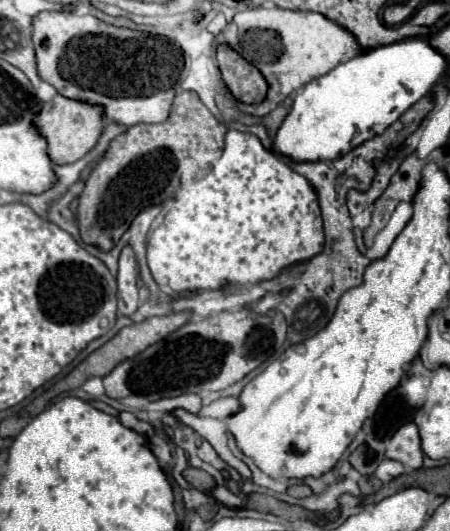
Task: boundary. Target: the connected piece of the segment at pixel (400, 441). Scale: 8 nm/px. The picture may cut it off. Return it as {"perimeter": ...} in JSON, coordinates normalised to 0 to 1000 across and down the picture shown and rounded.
{"perimeter":[[[900,797],[882,808],[882,815],[869,823],[864,842],[856,849],[864,864],[878,864],[900,876],[900,883],[931,883],[940,879],[940,849],[936,849],[936,827],[922,797]]]}

